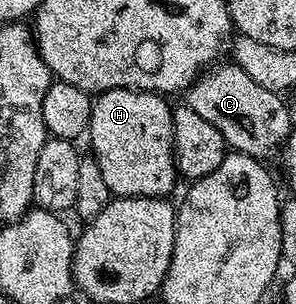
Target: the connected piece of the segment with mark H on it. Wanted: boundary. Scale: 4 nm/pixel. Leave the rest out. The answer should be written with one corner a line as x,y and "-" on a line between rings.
108,89
105,93
99,94
92,102
92,118
86,130
87,140
92,140
91,152
94,154
102,171
102,180
109,187
112,195
118,197
163,197
169,196
168,192
175,187
178,182
178,170
176,167
176,153
172,149
174,147
174,123
172,122
173,106
167,105
165,98
159,93
146,93
138,89

